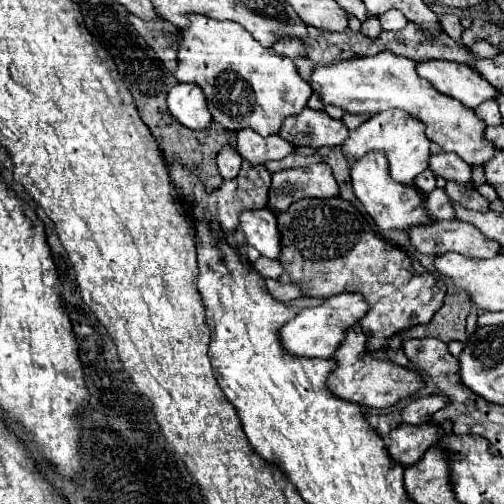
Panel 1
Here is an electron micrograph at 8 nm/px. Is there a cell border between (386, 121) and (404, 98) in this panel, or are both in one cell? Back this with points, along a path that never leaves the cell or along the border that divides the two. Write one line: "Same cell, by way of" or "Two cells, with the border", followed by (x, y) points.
Two cells, with the border (369, 116), (374, 116), (390, 109), (406, 111), (406, 113), (424, 123), (426, 135), (431, 142)

